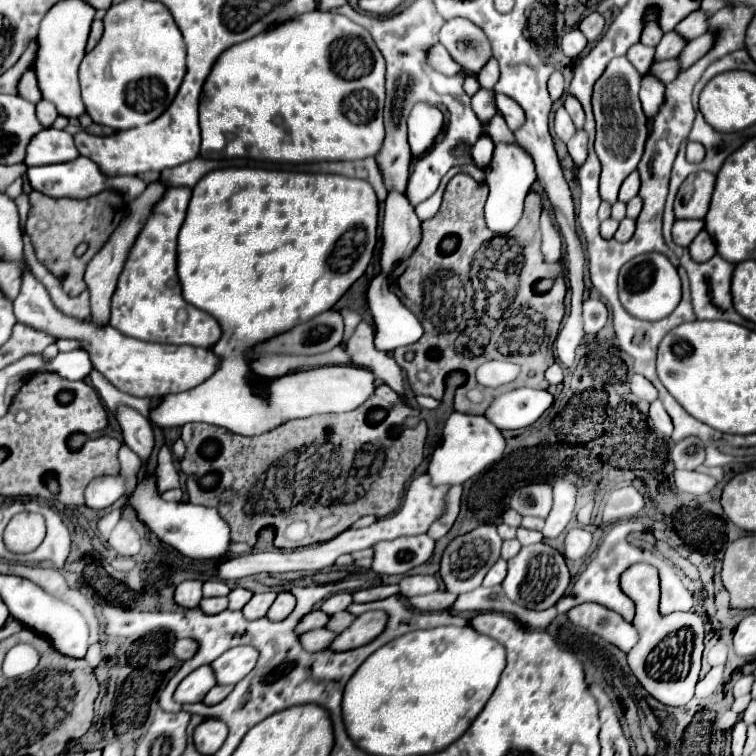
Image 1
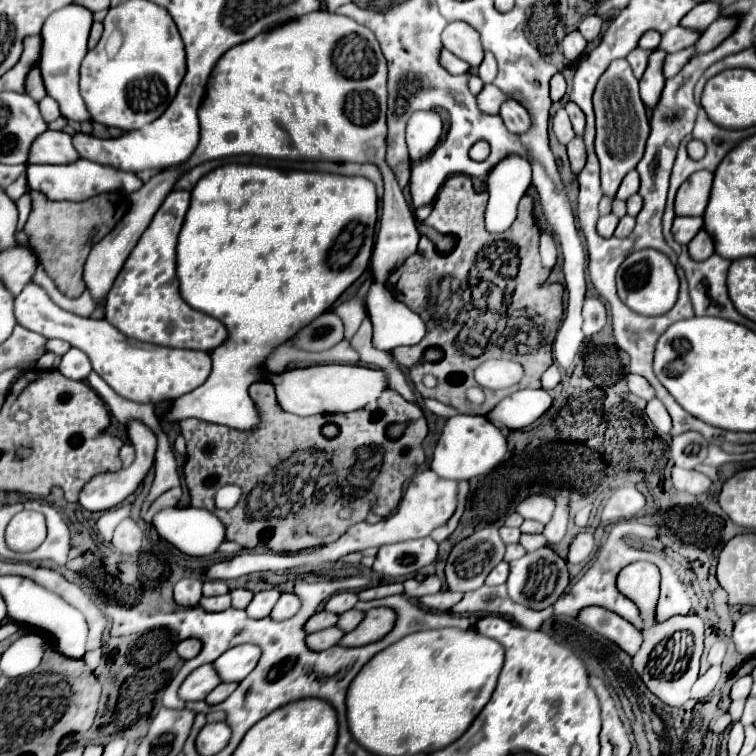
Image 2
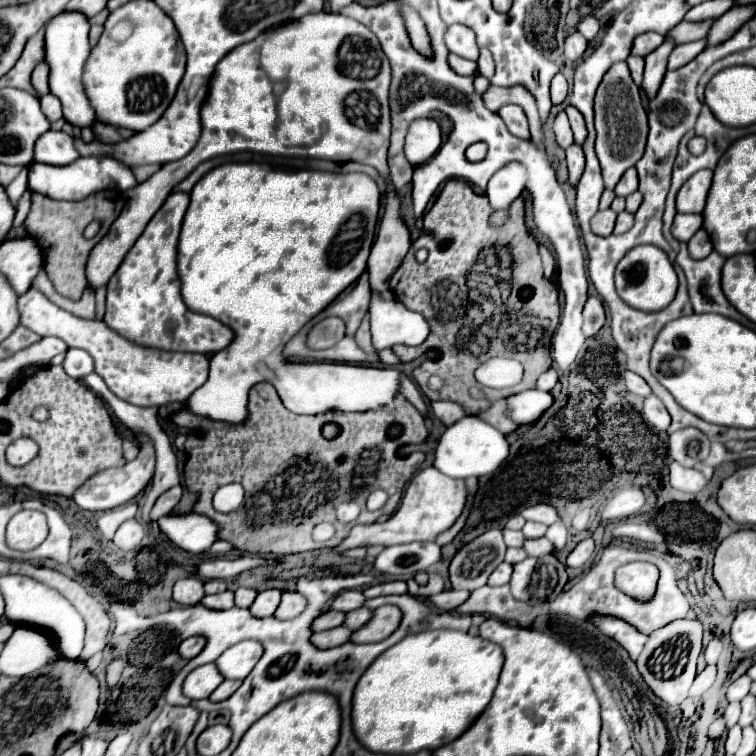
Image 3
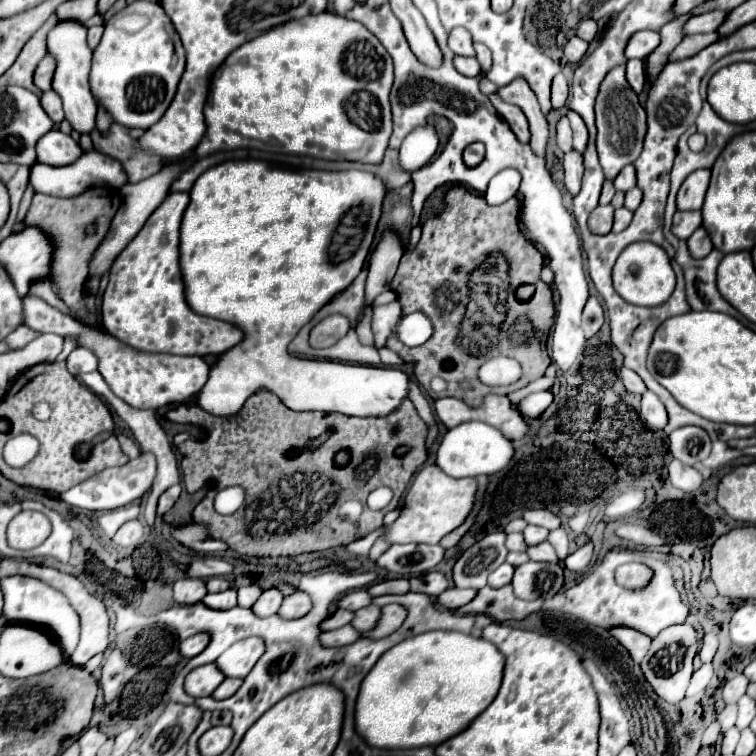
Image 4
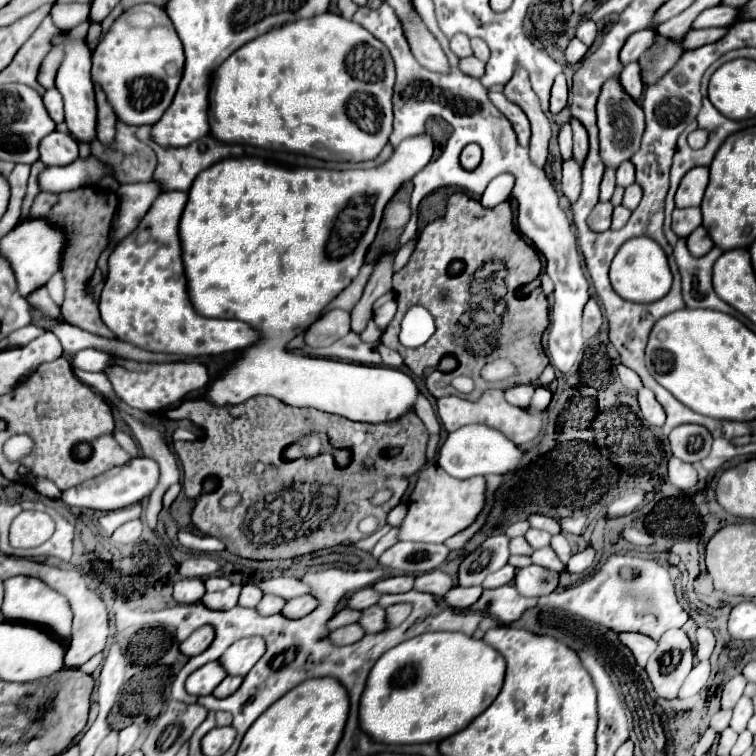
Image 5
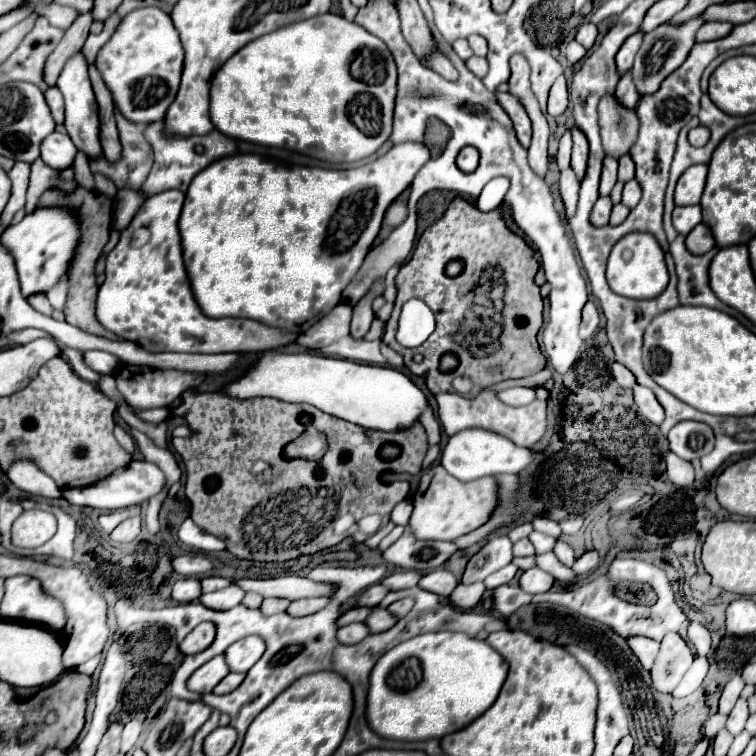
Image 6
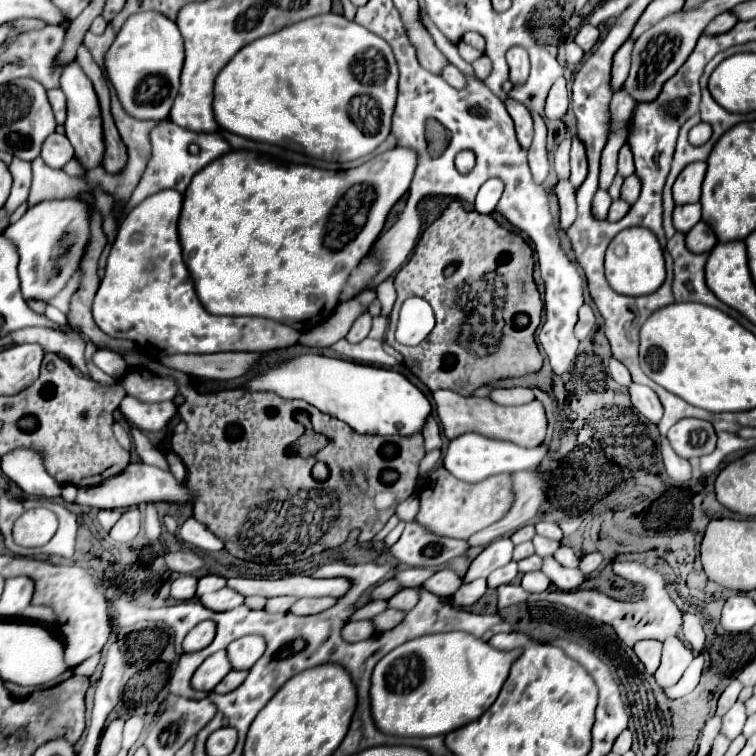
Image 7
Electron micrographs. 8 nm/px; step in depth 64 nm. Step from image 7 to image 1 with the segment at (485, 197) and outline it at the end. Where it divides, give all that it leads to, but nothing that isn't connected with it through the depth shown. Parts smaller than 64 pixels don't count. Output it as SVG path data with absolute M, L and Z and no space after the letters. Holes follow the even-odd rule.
M500 142L494 148L490 166L486 168L486 184L490 186L490 196L486 202L486 226L496 234L510 232L524 212L524 198L536 180L536 166L532 156L518 142Z

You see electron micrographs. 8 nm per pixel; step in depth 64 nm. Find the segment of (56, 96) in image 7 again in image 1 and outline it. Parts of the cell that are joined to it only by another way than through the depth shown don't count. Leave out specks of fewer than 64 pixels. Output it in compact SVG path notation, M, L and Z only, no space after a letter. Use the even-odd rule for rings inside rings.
M40 100L40 102L36 104L36 116L38 116L38 120L40 120L40 124L42 124L44 128L50 128L52 122L56 120L58 112L56 112L56 108L54 108L48 100Z

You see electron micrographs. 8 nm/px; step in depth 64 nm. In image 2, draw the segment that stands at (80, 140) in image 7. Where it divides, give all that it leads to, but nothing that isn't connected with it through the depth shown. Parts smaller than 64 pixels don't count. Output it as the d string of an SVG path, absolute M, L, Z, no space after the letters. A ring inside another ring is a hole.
M68 4L56 12L52 12L44 26L42 26L42 52L38 60L38 68L42 72L44 88L50 98L54 98L60 106L60 112L68 120L88 120L90 114L84 106L84 100L78 90L78 70L80 64L86 56L86 44L88 44L88 34L92 26L92 12L80 4Z

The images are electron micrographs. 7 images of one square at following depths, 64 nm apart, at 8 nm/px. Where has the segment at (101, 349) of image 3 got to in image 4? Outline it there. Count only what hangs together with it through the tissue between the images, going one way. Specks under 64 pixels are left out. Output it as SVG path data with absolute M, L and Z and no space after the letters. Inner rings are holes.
M26 294L22 298L24 308L24 324L34 328L40 334L58 334L62 338L72 338L78 346L92 350L98 358L98 372L110 386L110 390L122 398L124 402L132 404L134 408L162 408L166 404L182 404L190 396L202 390L208 380L208 364L200 356L174 356L174 354L154 354L142 352L110 336L106 330L96 326L84 324L82 320L74 320L70 314L60 312L58 308L50 306L42 298L34 294Z

